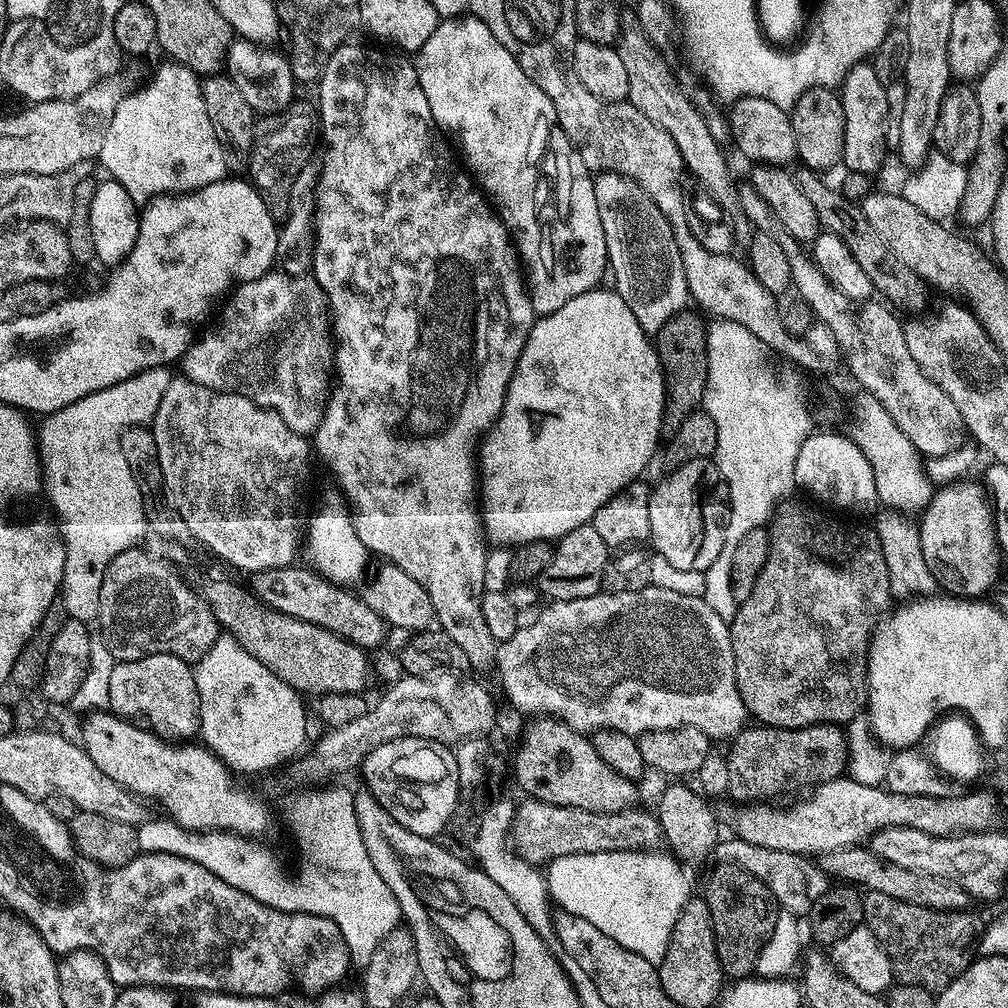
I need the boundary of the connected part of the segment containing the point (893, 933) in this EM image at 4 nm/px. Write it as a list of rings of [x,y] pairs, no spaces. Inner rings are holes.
[[[868,892],[864,896],[864,924],[886,950],[893,977],[901,984],[922,986],[933,994],[950,986],[977,959],[982,932],[976,929],[976,920],[970,913],[930,910],[890,898],[890,894]]]

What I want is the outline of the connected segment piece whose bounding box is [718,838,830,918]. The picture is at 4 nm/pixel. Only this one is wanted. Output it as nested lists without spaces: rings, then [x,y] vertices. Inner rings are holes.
[[[731,838],[719,845],[718,856],[723,863],[742,866],[742,870],[750,870],[754,878],[758,878],[772,891],[776,903],[783,911],[791,912],[800,918],[812,908],[812,901],[817,900],[823,892],[829,891],[830,880],[814,866],[813,861],[807,856],[800,856],[797,852],[783,852],[770,850],[766,846],[754,846],[739,838]]]

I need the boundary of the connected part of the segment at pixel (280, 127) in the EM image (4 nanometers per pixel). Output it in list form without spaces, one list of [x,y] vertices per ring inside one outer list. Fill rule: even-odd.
[[[285,111],[283,114],[265,115],[258,124],[258,135],[255,137],[250,153],[250,172],[254,187],[266,206],[277,218],[288,215],[288,196],[298,172],[310,161],[308,139],[312,136],[314,120],[304,112]]]

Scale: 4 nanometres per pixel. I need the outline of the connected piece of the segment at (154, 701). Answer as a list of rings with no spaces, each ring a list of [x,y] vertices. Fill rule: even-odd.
[[[170,654],[116,662],[109,678],[107,707],[117,716],[139,718],[157,736],[169,742],[187,741],[200,730],[200,699],[193,665]]]

